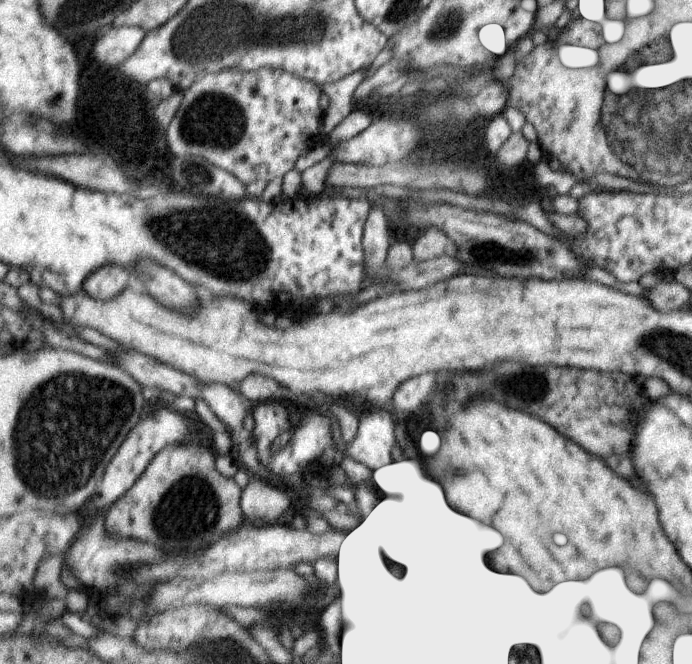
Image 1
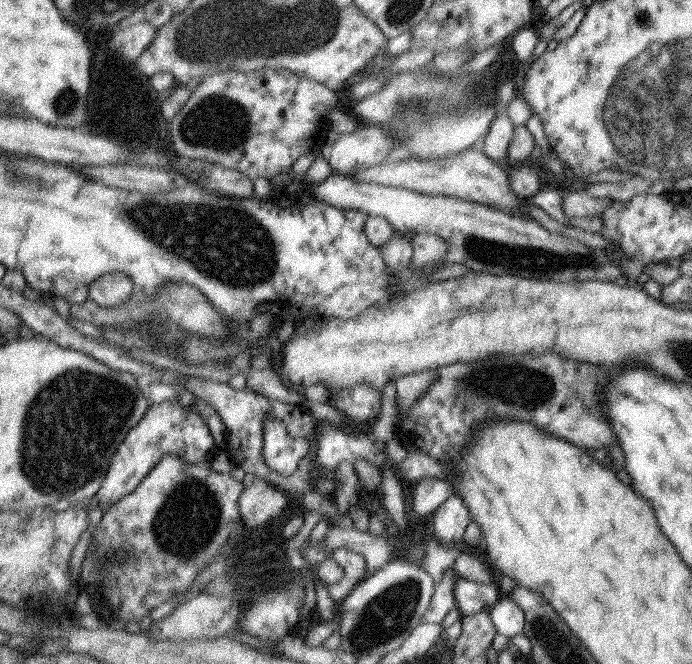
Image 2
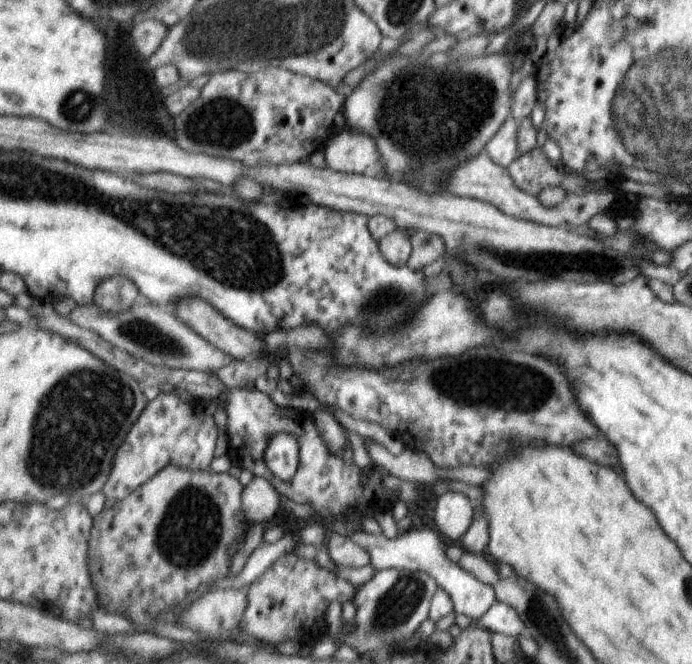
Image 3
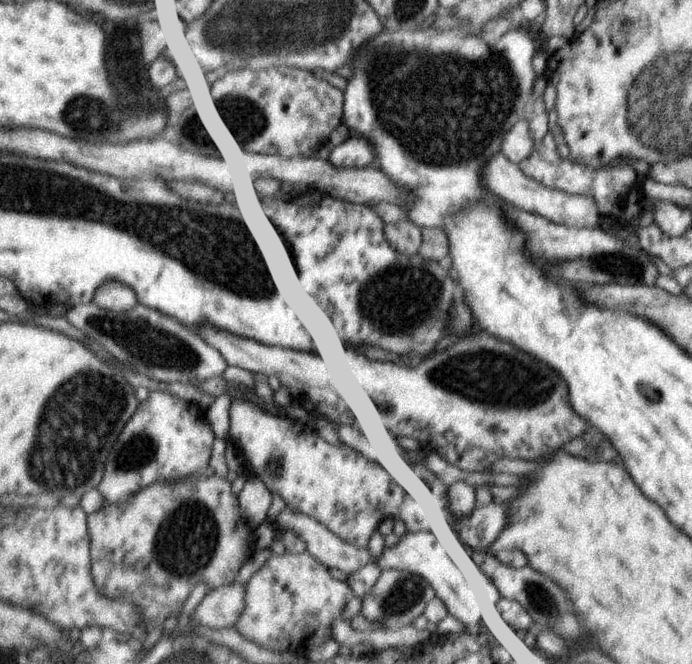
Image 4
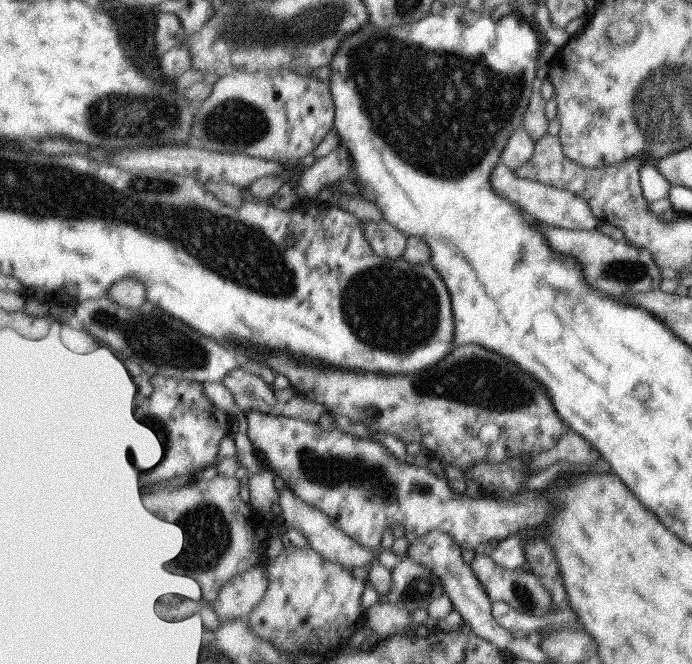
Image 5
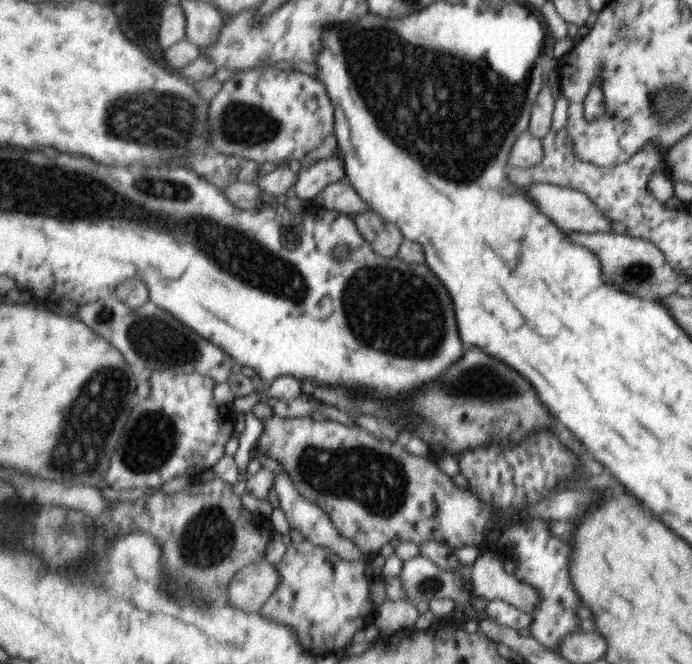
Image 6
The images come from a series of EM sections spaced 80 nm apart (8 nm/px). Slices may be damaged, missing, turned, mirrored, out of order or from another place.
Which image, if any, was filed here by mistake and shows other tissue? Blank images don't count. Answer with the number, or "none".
none

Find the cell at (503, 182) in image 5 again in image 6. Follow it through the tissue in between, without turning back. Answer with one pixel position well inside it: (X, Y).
(572, 209)

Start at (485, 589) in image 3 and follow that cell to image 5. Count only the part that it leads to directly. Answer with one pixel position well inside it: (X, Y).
(437, 551)

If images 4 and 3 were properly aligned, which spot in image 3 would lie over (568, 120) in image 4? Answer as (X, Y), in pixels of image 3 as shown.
(562, 123)

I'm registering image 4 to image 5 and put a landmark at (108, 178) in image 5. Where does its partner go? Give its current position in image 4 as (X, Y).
(100, 182)

